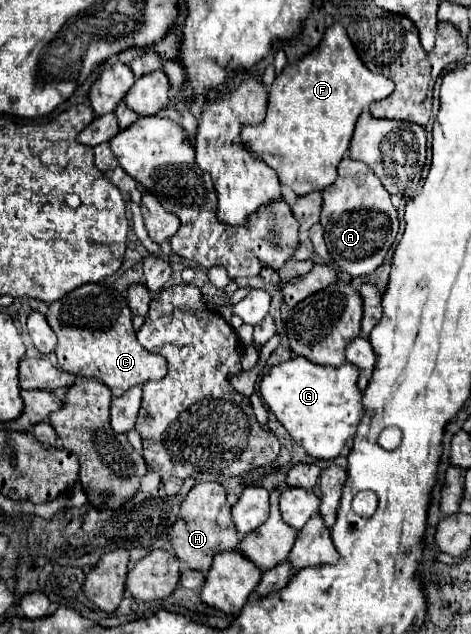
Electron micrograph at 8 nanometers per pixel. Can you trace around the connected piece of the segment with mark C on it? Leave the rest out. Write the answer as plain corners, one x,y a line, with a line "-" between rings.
83,284
61,300
49,304
45,314
47,324
59,338
57,364
63,372
81,378
95,378
109,386
113,396
123,396
133,386
143,386
149,380
161,380
167,374
165,358
149,354
135,336
131,326
131,310
123,294
103,284

